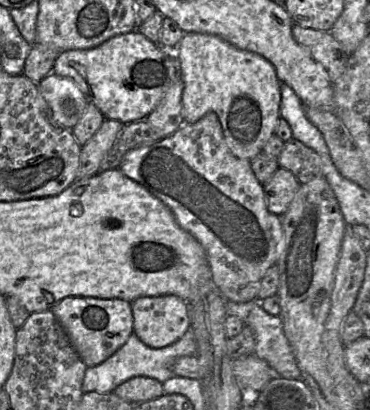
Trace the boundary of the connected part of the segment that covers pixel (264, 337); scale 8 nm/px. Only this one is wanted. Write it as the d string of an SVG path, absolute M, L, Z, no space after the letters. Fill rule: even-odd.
M259 299L245 303L226 301L227 315L239 317L250 326L256 337L255 355L266 361L280 377L301 379L301 371L284 333L280 315L273 316L261 306Z

